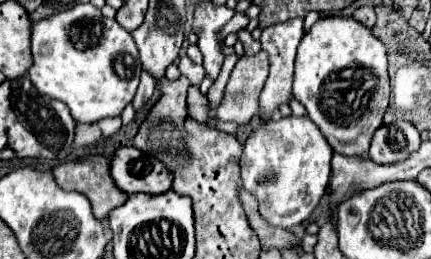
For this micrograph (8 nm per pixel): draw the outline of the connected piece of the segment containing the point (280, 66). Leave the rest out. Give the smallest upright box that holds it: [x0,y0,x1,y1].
[259,20,303,120]

